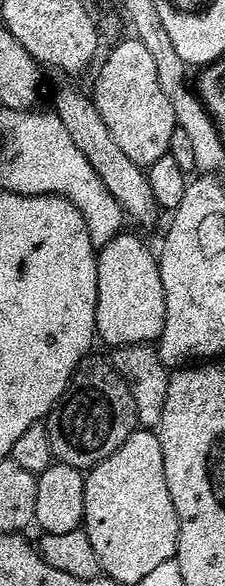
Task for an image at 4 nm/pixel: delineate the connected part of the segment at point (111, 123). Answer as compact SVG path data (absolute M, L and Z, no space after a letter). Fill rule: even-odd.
M136 36L128 37L128 41L117 42L107 58L98 62L93 100L97 111L101 111L101 119L105 119L105 127L109 127L109 135L113 135L113 143L118 143L133 163L146 167L168 152L169 139L173 139L177 126L172 104L157 81L156 64L148 48Z

